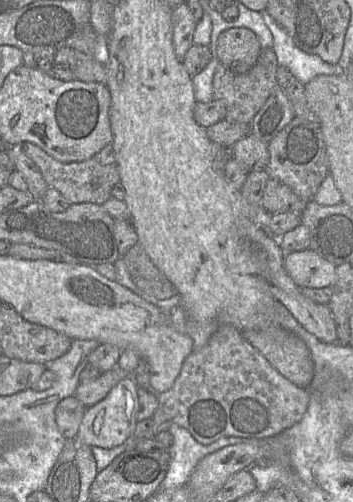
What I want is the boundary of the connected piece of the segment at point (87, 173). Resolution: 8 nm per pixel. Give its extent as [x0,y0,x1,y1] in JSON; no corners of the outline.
[21,142,125,205]

